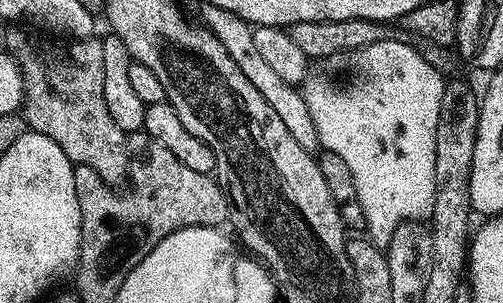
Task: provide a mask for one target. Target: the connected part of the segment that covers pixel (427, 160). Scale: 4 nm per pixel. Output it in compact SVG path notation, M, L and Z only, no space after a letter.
M391 36L354 51L353 58L356 72L364 74L360 82L334 86L323 78L311 76L302 83L301 89L305 104L309 104L309 116L313 116L322 149L332 150L349 164L366 237L376 246L385 248L402 222L426 219L433 208L433 156L445 78L411 42L399 43Z

